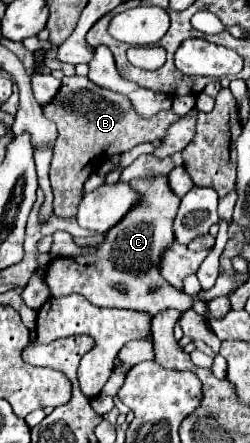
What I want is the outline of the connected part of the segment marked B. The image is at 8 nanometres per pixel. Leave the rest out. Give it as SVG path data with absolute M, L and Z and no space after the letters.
M63 77L63 87L59 89L55 101L43 107L47 119L51 119L57 129L57 147L51 161L51 189L55 195L53 213L57 217L75 217L77 205L83 197L83 183L99 165L117 153L125 153L139 143L159 143L167 127L179 117L173 111L161 111L153 117L139 117L131 101L119 93L97 87L87 77Z

